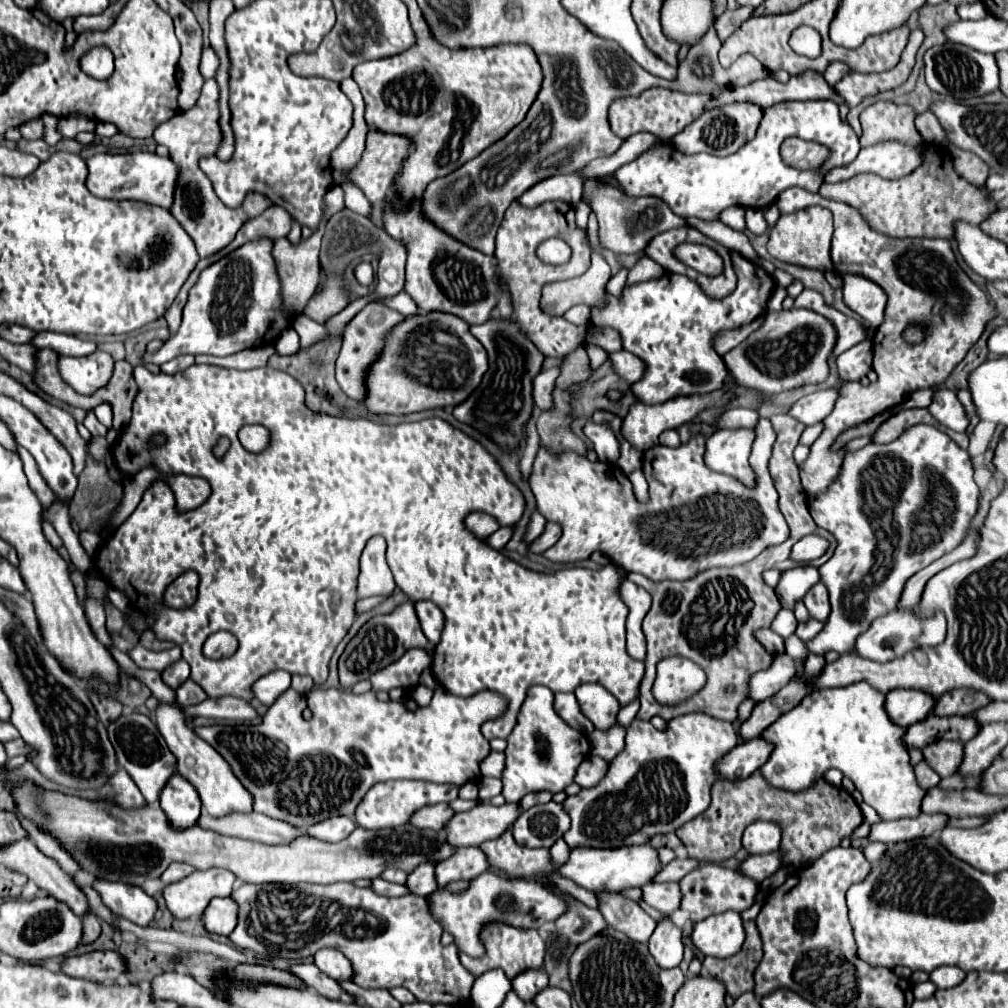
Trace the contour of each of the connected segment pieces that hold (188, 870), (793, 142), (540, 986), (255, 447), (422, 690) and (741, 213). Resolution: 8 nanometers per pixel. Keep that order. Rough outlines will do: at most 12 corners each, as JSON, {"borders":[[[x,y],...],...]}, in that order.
{"borders":[[[171,863],[161,881],[177,883],[195,869],[187,863]],[[789,137],[781,145],[787,165],[821,171],[831,151],[815,141]],[[531,969],[511,981],[525,1003],[547,987],[547,973]],[[245,425],[239,435],[243,447],[261,453],[271,443],[263,425]],[[417,685],[411,699],[419,707],[427,707],[433,689]],[[735,205],[721,213],[721,223],[743,231],[745,209]]]}

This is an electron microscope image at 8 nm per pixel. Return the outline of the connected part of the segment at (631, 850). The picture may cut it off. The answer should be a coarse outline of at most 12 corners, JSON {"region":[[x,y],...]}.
{"region":[[651,845],[575,847],[559,875],[599,893],[661,869]]}

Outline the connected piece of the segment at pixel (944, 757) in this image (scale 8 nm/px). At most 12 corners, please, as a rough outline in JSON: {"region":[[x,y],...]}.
{"region":[[959,741],[923,749],[925,763],[941,779],[953,775],[963,757]]}

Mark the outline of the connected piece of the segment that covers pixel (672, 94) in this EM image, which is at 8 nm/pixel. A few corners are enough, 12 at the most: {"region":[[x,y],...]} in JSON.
{"region":[[653,87],[613,101],[609,123],[625,139],[669,141],[703,113],[709,95]]}

